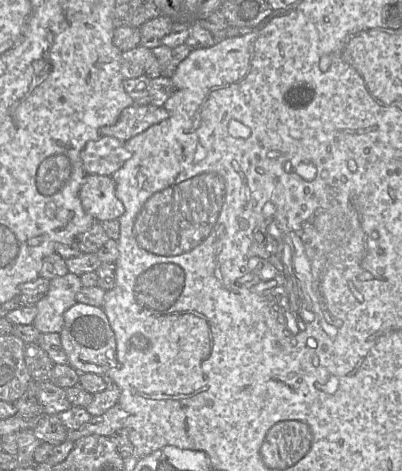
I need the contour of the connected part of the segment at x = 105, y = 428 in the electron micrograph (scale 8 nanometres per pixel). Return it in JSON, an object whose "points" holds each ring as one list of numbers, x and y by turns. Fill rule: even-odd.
{"points":[[116,403,110,409,99,416,92,416,76,430,68,430,66,440,72,442,89,435,111,436,123,427,127,413]]}

